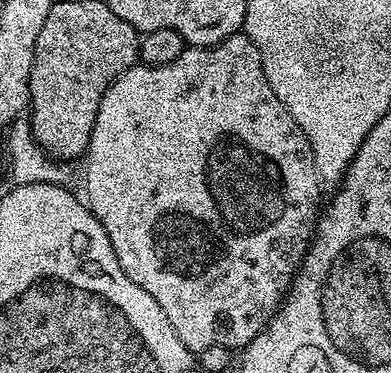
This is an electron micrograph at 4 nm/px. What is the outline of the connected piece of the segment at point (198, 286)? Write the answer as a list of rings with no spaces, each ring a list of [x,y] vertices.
[[[239,34],[224,38],[224,42],[214,45],[212,48],[187,46],[180,54],[180,58],[168,62],[168,66],[148,66],[139,62],[124,74],[120,74],[120,78],[116,78],[116,82],[112,82],[112,86],[108,86],[104,98],[98,104],[98,113],[94,119],[90,144],[86,147],[84,163],[86,163],[86,196],[84,195],[84,200],[90,213],[97,218],[100,226],[104,226],[104,234],[108,234],[108,242],[112,242],[112,250],[116,254],[124,274],[128,274],[128,278],[132,278],[132,282],[136,282],[136,286],[140,286],[140,290],[144,290],[148,294],[152,294],[152,298],[156,298],[156,303],[160,306],[160,310],[164,310],[164,314],[168,318],[172,330],[176,330],[180,342],[184,342],[184,346],[188,346],[188,350],[195,354],[208,350],[208,346],[224,346],[231,350],[241,350],[250,344],[252,338],[256,338],[256,334],[260,334],[264,330],[264,326],[282,307],[282,302],[286,299],[287,292],[290,291],[290,284],[294,281],[294,275],[302,267],[302,259],[306,257],[306,252],[316,235],[316,221],[320,215],[320,204],[318,208],[320,181],[312,158],[312,146],[308,142],[308,138],[304,138],[304,130],[300,130],[300,126],[296,126],[296,118],[292,118],[292,114],[288,114],[284,102],[280,102],[280,98],[276,98],[276,94],[272,94],[272,86],[268,86],[268,78],[264,78],[260,50],[256,50],[253,42],[245,34]]]

